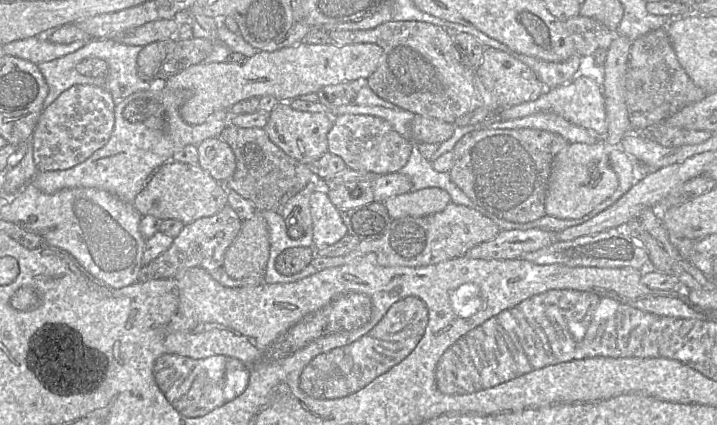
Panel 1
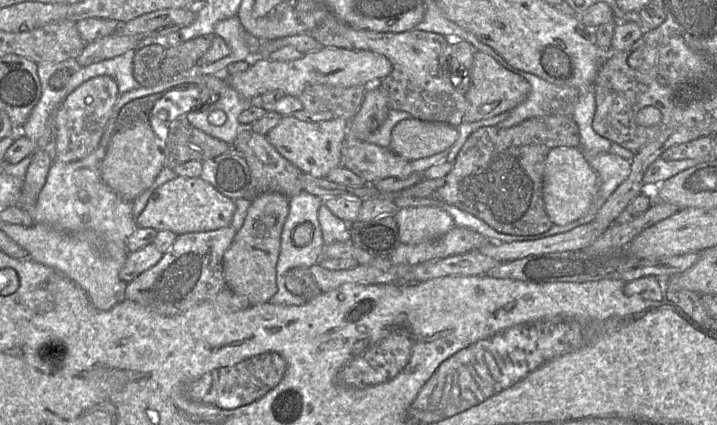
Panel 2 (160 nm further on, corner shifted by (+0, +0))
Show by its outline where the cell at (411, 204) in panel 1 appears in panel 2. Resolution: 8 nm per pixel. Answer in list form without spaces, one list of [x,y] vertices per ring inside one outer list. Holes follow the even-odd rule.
[[[437,206],[399,208],[396,213],[402,243],[418,244],[438,238],[454,226],[447,211]]]

